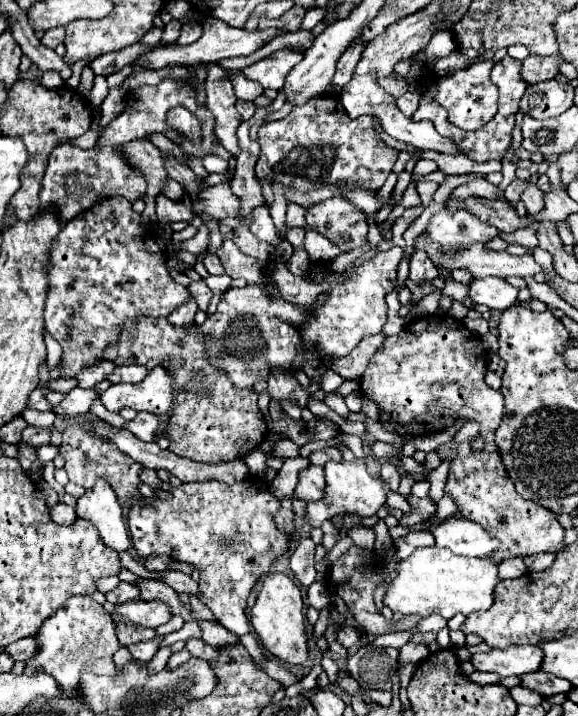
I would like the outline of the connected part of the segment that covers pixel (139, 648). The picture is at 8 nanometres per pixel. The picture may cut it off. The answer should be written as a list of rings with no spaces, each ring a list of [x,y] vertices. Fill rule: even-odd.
[[[156,636],[154,640],[148,640],[148,642],[138,642],[138,644],[130,644],[128,650],[130,654],[136,658],[136,660],[150,660],[156,652],[158,652],[158,644],[162,642],[164,636]]]

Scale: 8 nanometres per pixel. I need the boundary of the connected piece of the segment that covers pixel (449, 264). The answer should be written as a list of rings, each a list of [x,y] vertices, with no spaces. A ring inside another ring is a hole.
[[[420,234],[416,248],[424,250],[438,268],[446,268],[446,270],[468,268],[474,278],[484,278],[484,276],[498,276],[498,278],[522,276],[526,278],[526,276],[536,276],[538,272],[542,272],[542,266],[536,264],[536,260],[530,254],[512,256],[508,252],[492,252],[484,248],[482,244],[472,244],[470,248],[454,256],[444,256],[432,240]]]

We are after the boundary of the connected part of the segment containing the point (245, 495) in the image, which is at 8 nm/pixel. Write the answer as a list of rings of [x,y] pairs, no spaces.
[[[250,476],[250,478],[246,478],[244,482],[236,482],[236,484],[232,484],[232,486],[228,486],[228,484],[224,484],[224,482],[216,482],[216,480],[208,480],[208,482],[188,482],[188,484],[182,484],[182,486],[178,486],[178,488],[172,488],[170,492],[172,492],[172,498],[170,498],[168,502],[156,498],[156,500],[148,500],[146,506],[132,504],[132,508],[130,508],[130,512],[128,512],[128,532],[130,532],[130,538],[132,538],[132,546],[136,548],[136,554],[142,556],[142,558],[148,558],[148,556],[168,556],[168,558],[178,560],[178,562],[190,562],[190,564],[194,564],[194,566],[200,570],[200,594],[198,594],[198,600],[210,608],[210,612],[216,616],[216,620],[218,620],[224,628],[232,630],[232,632],[238,634],[238,636],[248,634],[248,632],[250,632],[250,624],[248,624],[248,618],[246,618],[246,612],[244,612],[244,610],[246,610],[246,598],[248,598],[252,586],[256,584],[256,580],[258,580],[262,574],[266,574],[266,572],[270,570],[270,564],[272,564],[274,560],[278,560],[284,552],[290,550],[290,544],[292,544],[292,540],[296,538],[296,530],[294,530],[294,534],[284,534],[284,532],[280,532],[280,530],[276,528],[274,516],[276,516],[276,512],[280,510],[280,502],[272,496],[272,492],[268,490],[268,484],[266,484],[262,478],[258,478],[258,476]]]

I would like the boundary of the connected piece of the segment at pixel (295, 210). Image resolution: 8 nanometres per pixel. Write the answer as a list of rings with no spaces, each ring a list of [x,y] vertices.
[[[288,204],[286,226],[288,226],[288,228],[294,228],[294,226],[304,228],[304,226],[306,226],[306,210],[304,210],[304,208],[300,208],[298,204]]]

